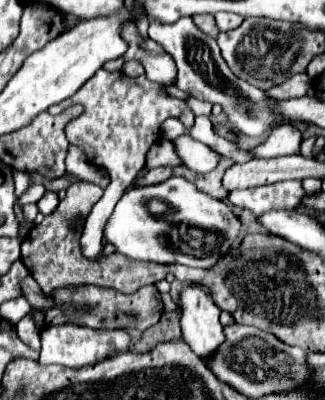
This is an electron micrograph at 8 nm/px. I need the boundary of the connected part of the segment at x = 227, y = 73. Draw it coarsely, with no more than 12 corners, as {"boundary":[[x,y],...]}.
{"boundary":[[191,17],[151,19],[149,37],[175,59],[177,87],[219,103],[237,133],[287,123],[277,103],[235,77]]}

